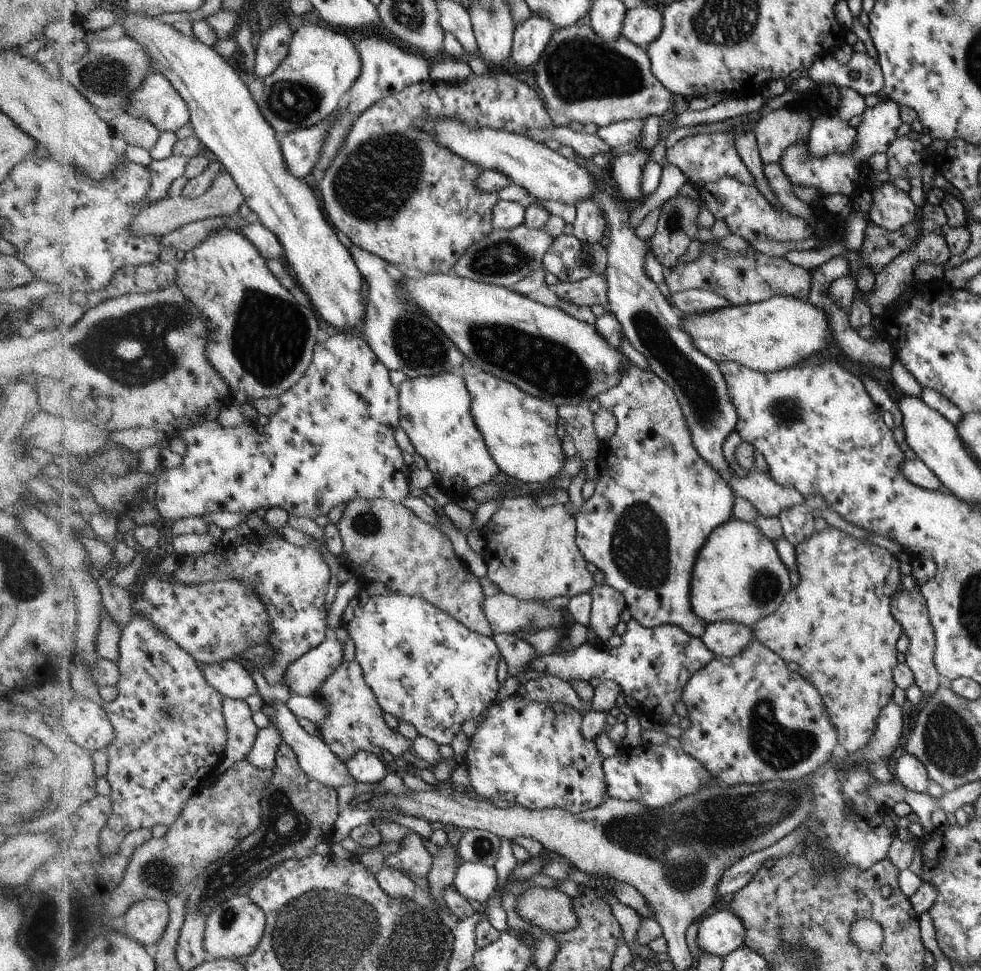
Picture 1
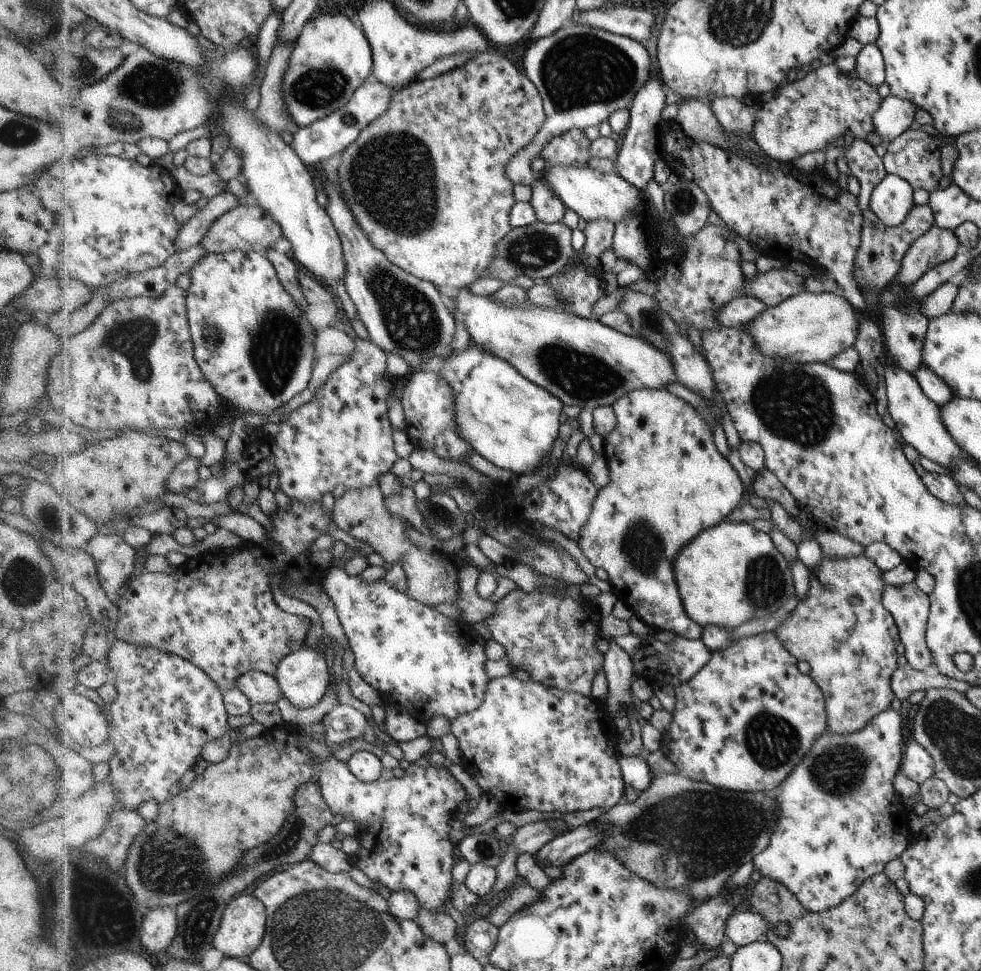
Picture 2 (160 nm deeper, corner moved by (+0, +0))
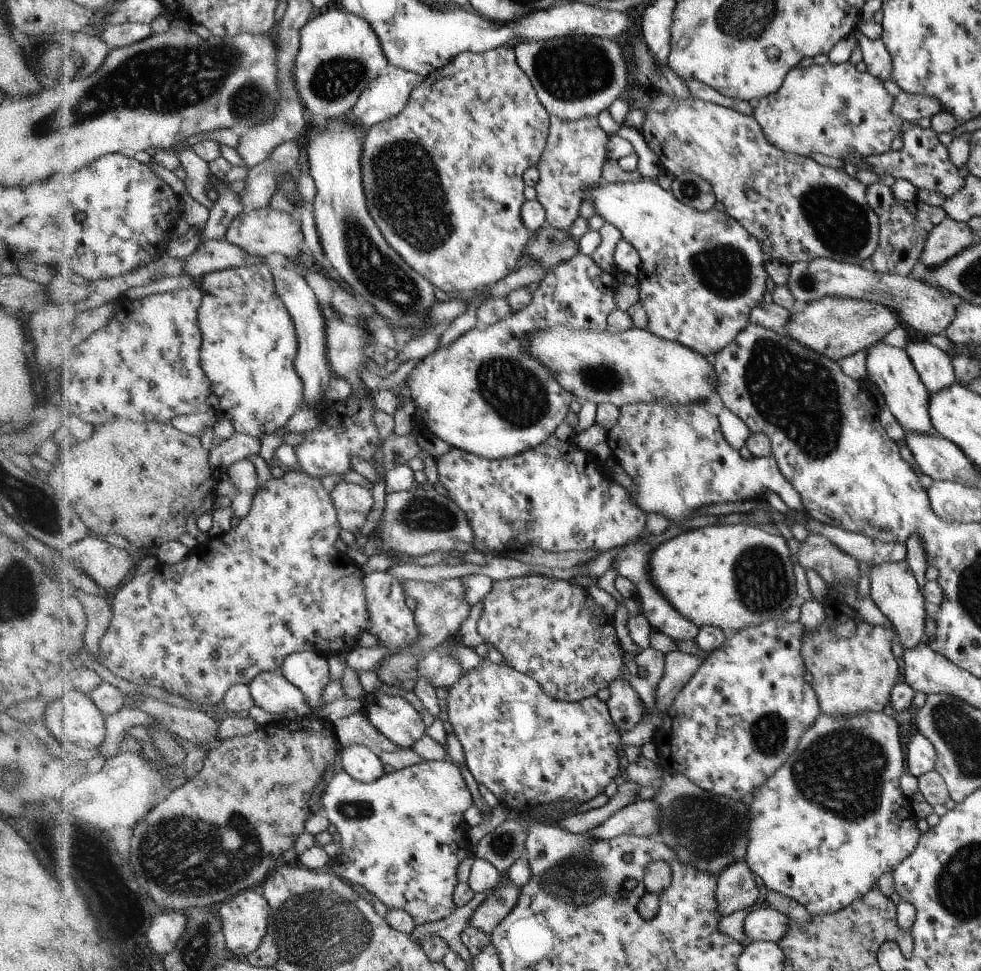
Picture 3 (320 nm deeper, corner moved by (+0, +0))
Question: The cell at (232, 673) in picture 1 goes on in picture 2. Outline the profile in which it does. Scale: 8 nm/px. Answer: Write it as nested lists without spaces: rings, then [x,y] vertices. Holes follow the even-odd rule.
[[[252,671],[239,678],[237,685],[253,700],[253,704],[278,704],[286,692],[277,675]]]

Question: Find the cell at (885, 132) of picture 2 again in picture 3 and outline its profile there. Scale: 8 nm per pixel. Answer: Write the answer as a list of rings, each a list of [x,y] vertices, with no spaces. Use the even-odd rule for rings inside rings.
[[[903,91],[897,96],[897,101],[893,105],[893,113],[914,123],[920,118],[931,118],[942,112],[944,112],[943,104],[939,98],[920,93]]]

